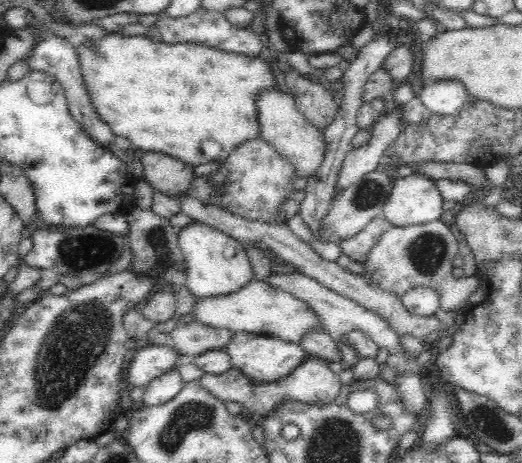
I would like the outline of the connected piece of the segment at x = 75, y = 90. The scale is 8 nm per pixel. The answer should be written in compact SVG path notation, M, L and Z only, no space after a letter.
M53 37L47 41L43 40L42 43L38 43L28 59L28 69L40 70L54 76L66 92L68 98L68 107L70 108L74 119L82 125L84 131L101 147L114 148L114 132L109 125L106 125L100 118L95 115L92 104L87 98L83 81L81 80L81 73L78 63L78 58L75 52L75 42L71 39L60 39Z

